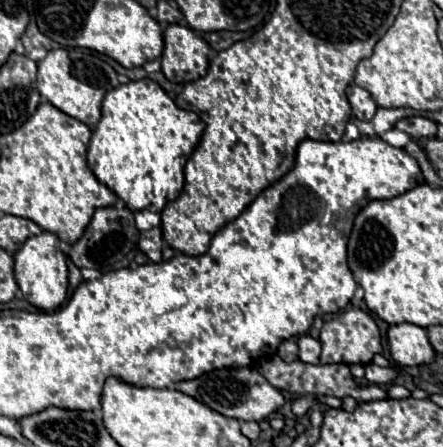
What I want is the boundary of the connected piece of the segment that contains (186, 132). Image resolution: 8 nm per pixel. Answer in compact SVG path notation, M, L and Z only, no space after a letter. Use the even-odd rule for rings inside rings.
M149 78L129 82L105 94L101 120L93 130L93 136L87 146L87 166L91 168L91 172L97 176L101 184L105 184L111 192L115 192L119 198L125 200L131 212L137 210L161 212L165 204L173 202L179 196L185 184L183 178L183 166L187 162L185 156L191 156L203 130L205 124L201 122L201 118L195 112L177 108L175 102L163 92L163 88L157 82Z

